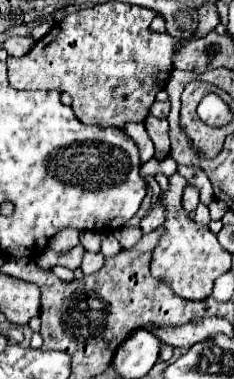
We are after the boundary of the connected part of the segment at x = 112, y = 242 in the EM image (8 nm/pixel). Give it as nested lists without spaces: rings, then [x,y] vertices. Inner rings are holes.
[[[102,232],[100,238],[102,238],[102,242],[100,242],[100,252],[102,252],[104,256],[114,256],[114,254],[118,254],[118,252],[122,250],[122,246],[120,246],[118,240],[112,236],[112,232]]]

